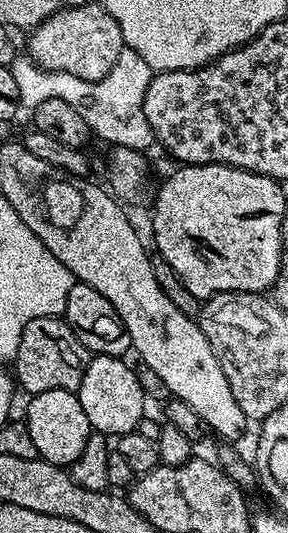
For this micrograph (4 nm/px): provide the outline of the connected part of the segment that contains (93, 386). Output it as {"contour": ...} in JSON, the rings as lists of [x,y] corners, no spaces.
{"contour":[[[93,355],[76,392],[79,405],[83,405],[83,413],[87,413],[90,428],[106,437],[120,437],[135,431],[139,421],[147,415],[147,400],[139,378],[134,368],[125,362],[124,358],[115,355]]]}

